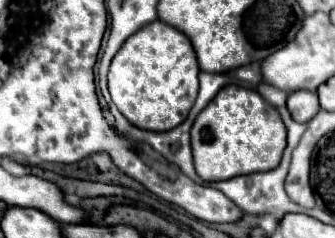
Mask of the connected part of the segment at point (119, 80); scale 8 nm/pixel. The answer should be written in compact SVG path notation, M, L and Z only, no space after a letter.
M155 20L147 24L117 52L109 68L109 92L119 112L137 128L167 132L187 118L199 92L199 66L189 38L177 28Z

